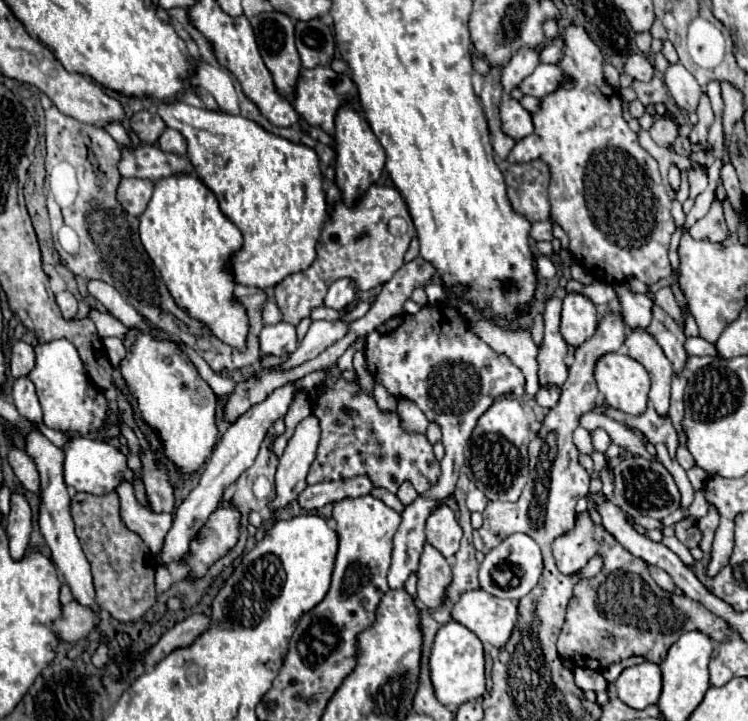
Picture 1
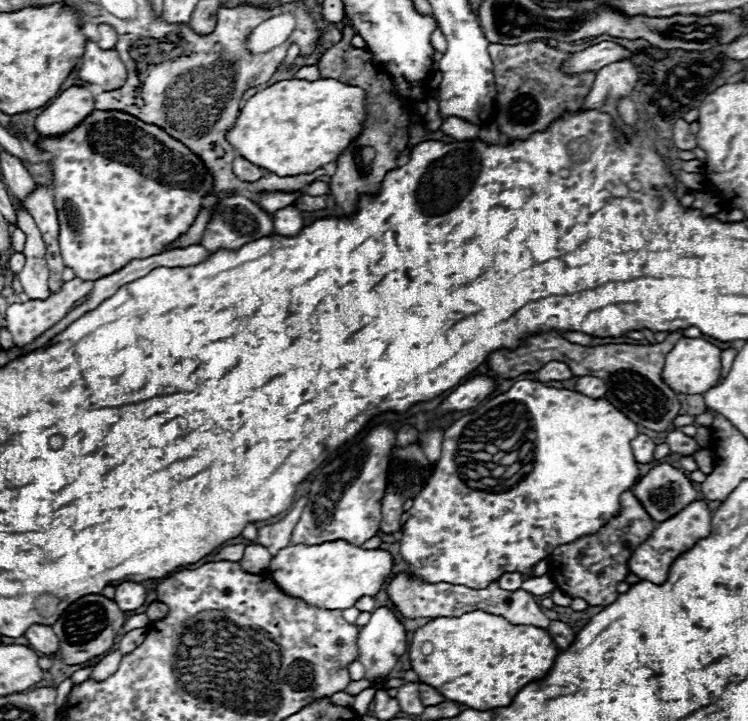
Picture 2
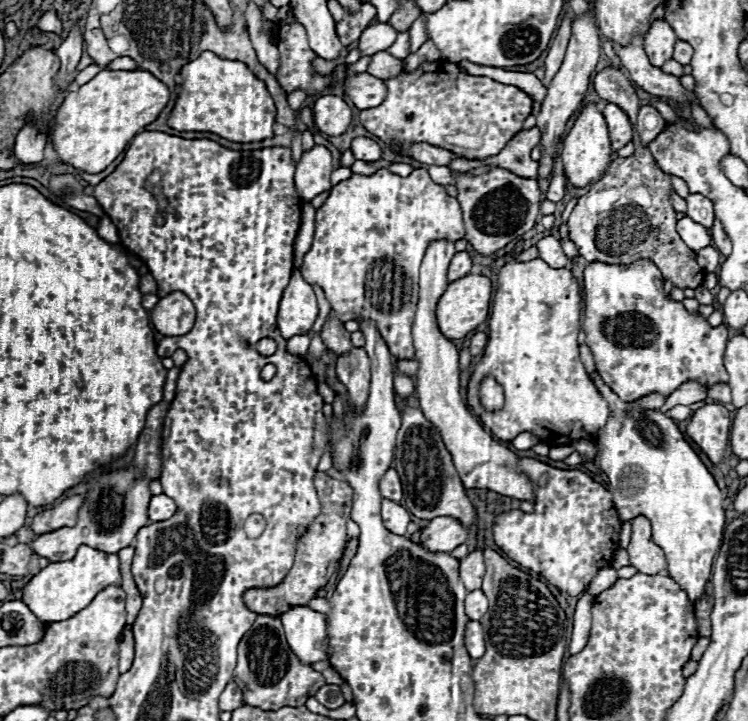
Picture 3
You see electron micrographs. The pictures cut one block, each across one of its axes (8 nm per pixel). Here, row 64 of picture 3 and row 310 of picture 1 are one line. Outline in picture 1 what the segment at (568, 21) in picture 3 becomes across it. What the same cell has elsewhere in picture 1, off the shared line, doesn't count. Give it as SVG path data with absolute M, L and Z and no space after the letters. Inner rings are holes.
M550 298L544 310L544 340L538 348L538 380L540 386L556 384L562 386L568 376L568 366L564 364L564 356L568 352L568 344L560 334L560 298Z

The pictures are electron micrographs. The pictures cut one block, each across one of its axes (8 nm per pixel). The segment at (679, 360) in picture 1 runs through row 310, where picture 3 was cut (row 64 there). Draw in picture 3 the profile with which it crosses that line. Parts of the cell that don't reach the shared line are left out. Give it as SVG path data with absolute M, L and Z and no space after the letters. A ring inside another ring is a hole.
M656 20L652 22L650 32L644 38L644 48L654 66L664 66L674 56L674 44L676 44L674 30L664 22Z

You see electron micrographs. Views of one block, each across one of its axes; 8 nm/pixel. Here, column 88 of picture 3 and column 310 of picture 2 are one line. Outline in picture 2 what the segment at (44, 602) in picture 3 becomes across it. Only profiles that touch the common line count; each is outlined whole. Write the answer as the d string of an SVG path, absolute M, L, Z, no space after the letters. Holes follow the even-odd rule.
M346 540L324 542L318 546L288 546L282 548L270 562L270 576L286 594L302 598L308 604L344 610L356 604L362 596L374 596L382 590L394 566L394 558L388 550L366 550L362 546L350 544Z

